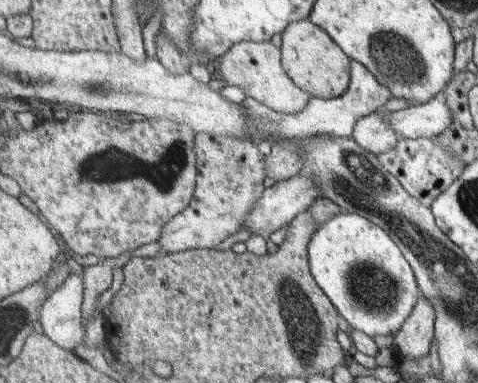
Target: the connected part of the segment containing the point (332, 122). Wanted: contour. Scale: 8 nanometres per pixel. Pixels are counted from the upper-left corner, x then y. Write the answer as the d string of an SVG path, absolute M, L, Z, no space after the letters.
M353 60L351 67L351 84L345 95L329 100L313 96L305 110L297 114L275 112L268 106L248 97L243 105L249 111L247 113L249 129L251 129L251 135L255 137L256 142L270 141L275 139L277 135L281 135L284 139L324 134L335 135L336 137L353 137L357 123L374 112L384 109L385 103L389 101L390 97L393 98L393 93L390 93L385 85L379 83L377 77L365 65Z

